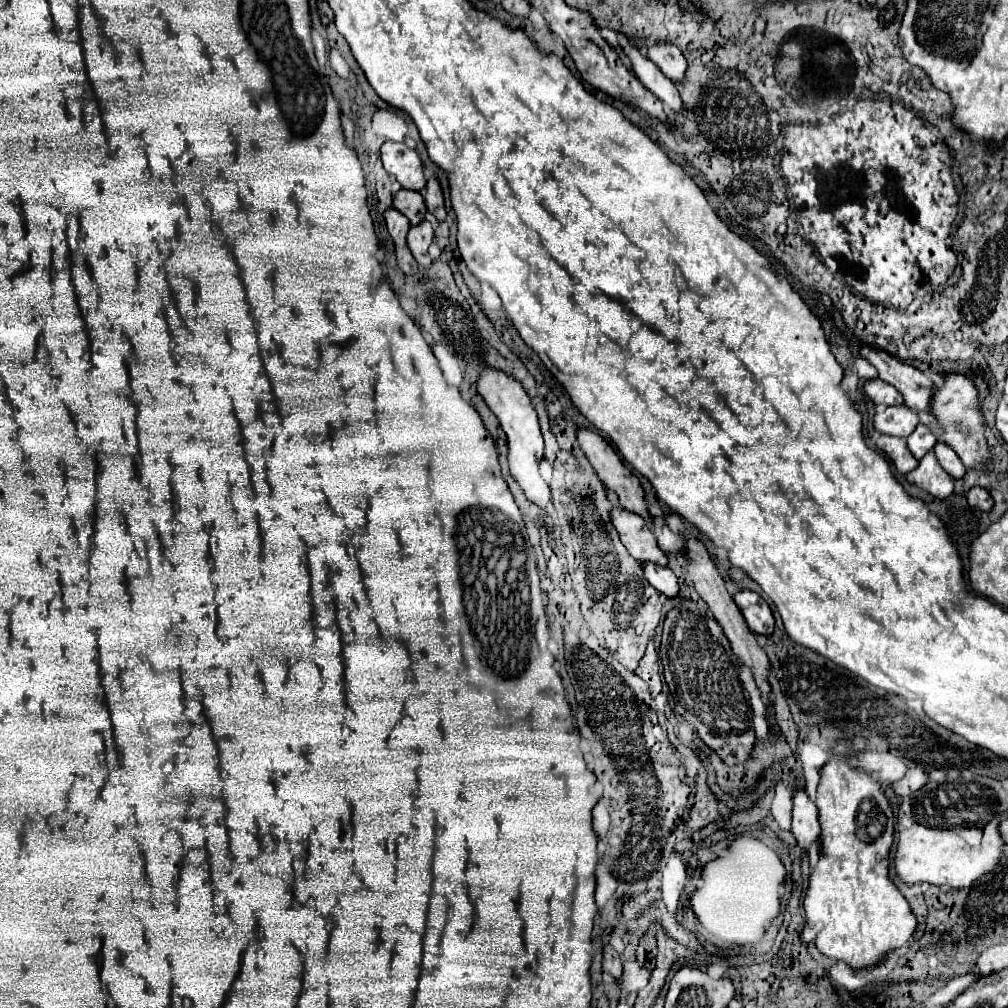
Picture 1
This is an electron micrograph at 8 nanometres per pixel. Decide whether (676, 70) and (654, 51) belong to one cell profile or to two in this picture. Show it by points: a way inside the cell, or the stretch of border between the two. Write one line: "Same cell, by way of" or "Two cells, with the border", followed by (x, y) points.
Same cell, by way of (664, 63)

